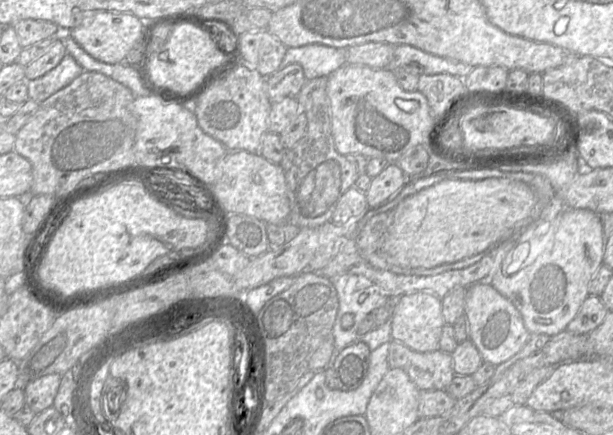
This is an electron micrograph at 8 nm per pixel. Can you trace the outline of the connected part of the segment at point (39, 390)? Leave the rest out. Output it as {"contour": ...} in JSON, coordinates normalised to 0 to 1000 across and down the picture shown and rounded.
{"contour":[[[78,860],[49,874],[41,892],[41,929],[59,952],[86,931],[100,878],[98,860]]]}

